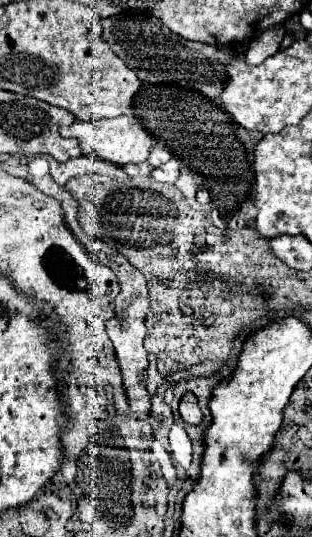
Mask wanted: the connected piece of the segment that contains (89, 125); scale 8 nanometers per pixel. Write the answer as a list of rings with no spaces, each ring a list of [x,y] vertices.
[[[119,116],[113,120],[97,120],[97,122],[75,122],[71,126],[61,128],[61,136],[77,138],[83,146],[83,154],[95,154],[107,162],[113,162],[117,166],[123,164],[139,164],[147,160],[151,148],[155,146],[155,140],[147,134],[147,130],[137,122],[133,116]]]

